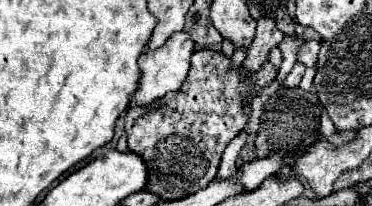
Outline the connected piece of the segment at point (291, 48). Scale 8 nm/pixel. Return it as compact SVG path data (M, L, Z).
M286 35L284 41L280 43L280 51L284 53L284 63L282 63L282 67L280 67L278 75L276 75L276 79L278 79L280 83L286 79L286 75L288 75L290 69L294 67L294 63L296 63L296 51L298 51L298 47L300 47L304 41L306 41L306 39L302 39L302 37Z

